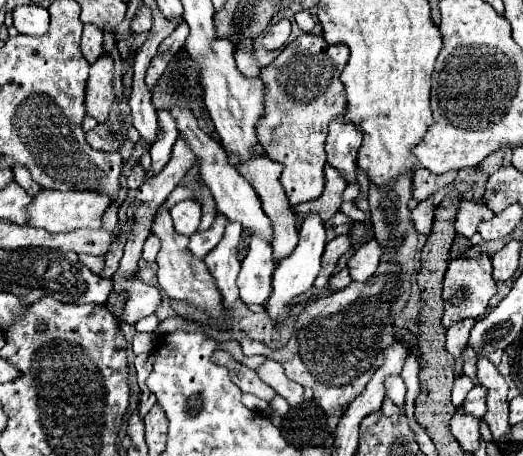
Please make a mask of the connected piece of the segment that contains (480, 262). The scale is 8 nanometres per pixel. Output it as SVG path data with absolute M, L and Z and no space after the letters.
M481 253L477 257L459 257L453 259L447 267L445 279L443 279L443 327L451 327L457 321L463 321L467 317L481 317L485 313L485 307L489 303L489 299L495 295L497 285L491 277L491 257L487 253Z

